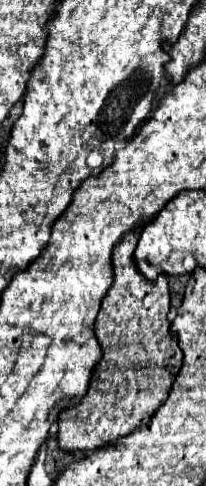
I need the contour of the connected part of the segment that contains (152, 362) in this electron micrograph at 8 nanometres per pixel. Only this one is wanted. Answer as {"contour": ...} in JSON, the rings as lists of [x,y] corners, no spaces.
{"contour":[[[140,228],[128,232],[112,250],[112,264],[114,264],[114,284],[108,290],[102,310],[96,320],[96,338],[102,348],[102,358],[98,366],[94,366],[94,374],[90,378],[88,392],[82,396],[82,400],[68,410],[62,410],[58,416],[58,442],[64,450],[96,450],[108,442],[114,442],[122,436],[132,434],[150,418],[154,412],[166,402],[170,386],[180,370],[182,352],[178,346],[178,340],[170,328],[168,322],[168,310],[170,310],[170,292],[168,292],[168,276],[162,274],[154,282],[146,280],[134,262],[134,248],[140,236]]]}

